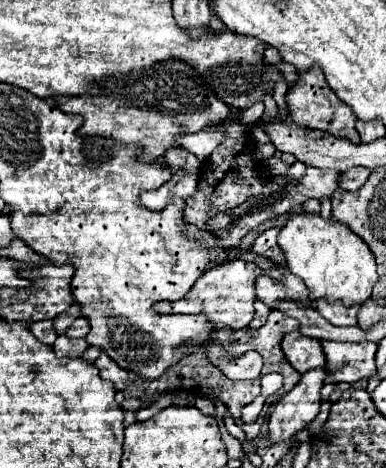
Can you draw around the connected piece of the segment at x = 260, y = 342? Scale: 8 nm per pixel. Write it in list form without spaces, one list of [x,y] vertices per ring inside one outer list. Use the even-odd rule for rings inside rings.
[[[271,310],[267,322],[265,322],[259,330],[251,330],[251,328],[235,330],[235,332],[231,332],[231,338],[227,338],[227,340],[221,342],[221,346],[223,346],[225,352],[227,352],[229,356],[233,356],[233,358],[239,358],[239,354],[245,354],[247,350],[257,350],[257,352],[263,356],[263,362],[265,362],[265,364],[263,364],[263,374],[267,374],[267,372],[279,372],[279,374],[283,376],[285,384],[283,384],[281,390],[277,392],[277,396],[283,396],[283,394],[287,394],[287,392],[301,380],[301,374],[287,362],[287,358],[285,358],[285,354],[283,354],[283,350],[281,350],[281,340],[283,340],[283,336],[289,334],[289,332],[293,332],[293,330],[297,330],[297,320],[289,320],[289,316],[281,316],[281,312]]]

